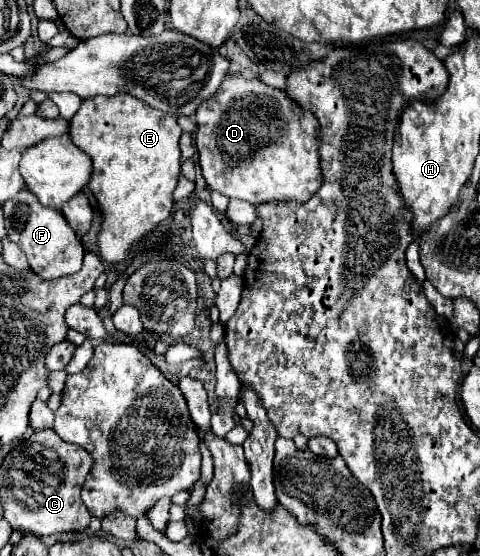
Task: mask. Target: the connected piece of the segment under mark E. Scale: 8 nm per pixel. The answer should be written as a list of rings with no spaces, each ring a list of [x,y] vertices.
[[[116,93],[110,97],[100,95],[88,101],[82,101],[82,107],[72,117],[70,137],[78,149],[90,155],[94,163],[94,171],[92,171],[88,187],[94,191],[98,205],[104,213],[102,231],[98,235],[98,247],[100,247],[100,255],[106,261],[112,261],[112,263],[124,261],[128,255],[128,249],[172,213],[172,207],[174,207],[172,195],[180,179],[180,163],[182,163],[182,153],[178,147],[180,133],[182,129],[176,123],[176,117],[168,113],[160,113],[158,109],[144,105],[144,101],[132,97],[130,93]]]

